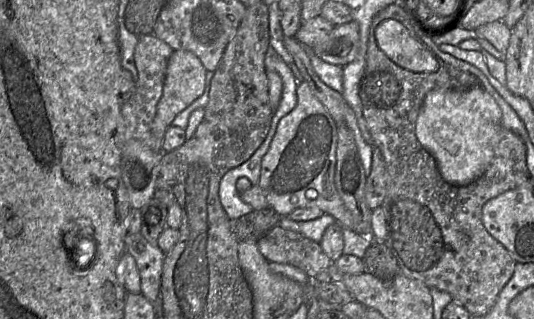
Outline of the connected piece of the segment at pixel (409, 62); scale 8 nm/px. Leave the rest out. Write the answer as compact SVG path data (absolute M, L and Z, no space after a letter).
M386 19L381 22L376 28L376 39L379 48L400 67L412 72L431 73L437 71L438 62L431 55L428 49L430 47L421 39L417 32L415 32L415 38L413 38L407 27L400 21Z

